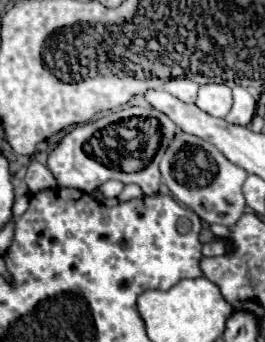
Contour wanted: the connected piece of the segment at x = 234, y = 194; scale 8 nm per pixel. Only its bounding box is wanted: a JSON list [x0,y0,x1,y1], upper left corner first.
[160,133,248,227]

